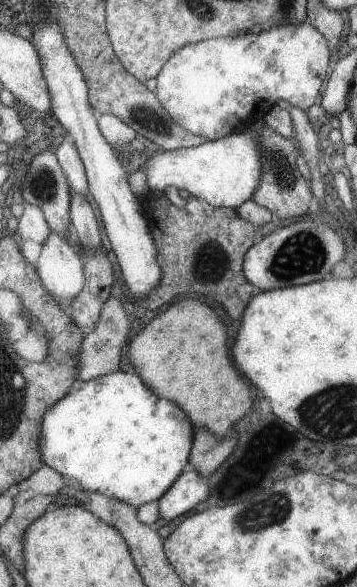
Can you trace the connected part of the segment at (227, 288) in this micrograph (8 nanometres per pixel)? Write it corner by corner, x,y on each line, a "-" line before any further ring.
187,198
182,207
171,202
165,202
158,208
149,207
149,204
142,205
140,212
156,247
160,278
156,288
142,297
139,303
125,285
122,287
123,295
139,312
155,307
162,309
191,292
213,293
209,297
219,301
231,319
239,319
243,305
261,291
247,281
242,270
245,253
254,244
255,226
239,217
236,210
215,208
201,198

